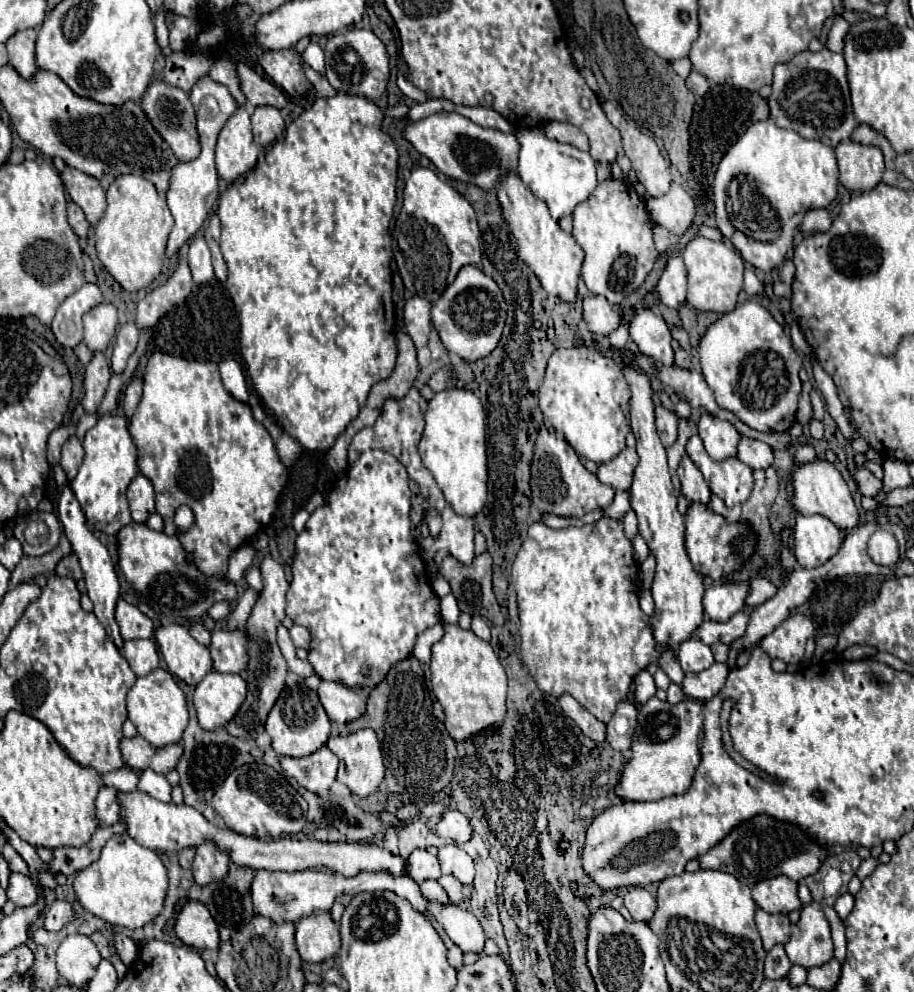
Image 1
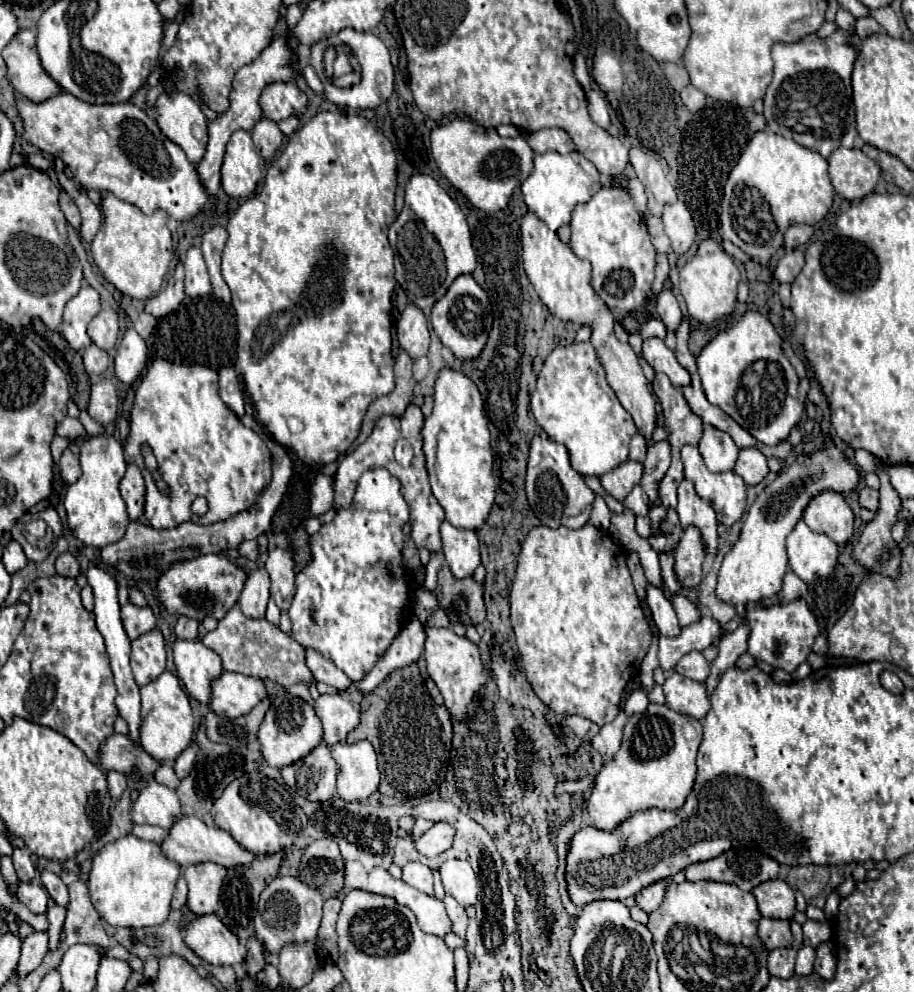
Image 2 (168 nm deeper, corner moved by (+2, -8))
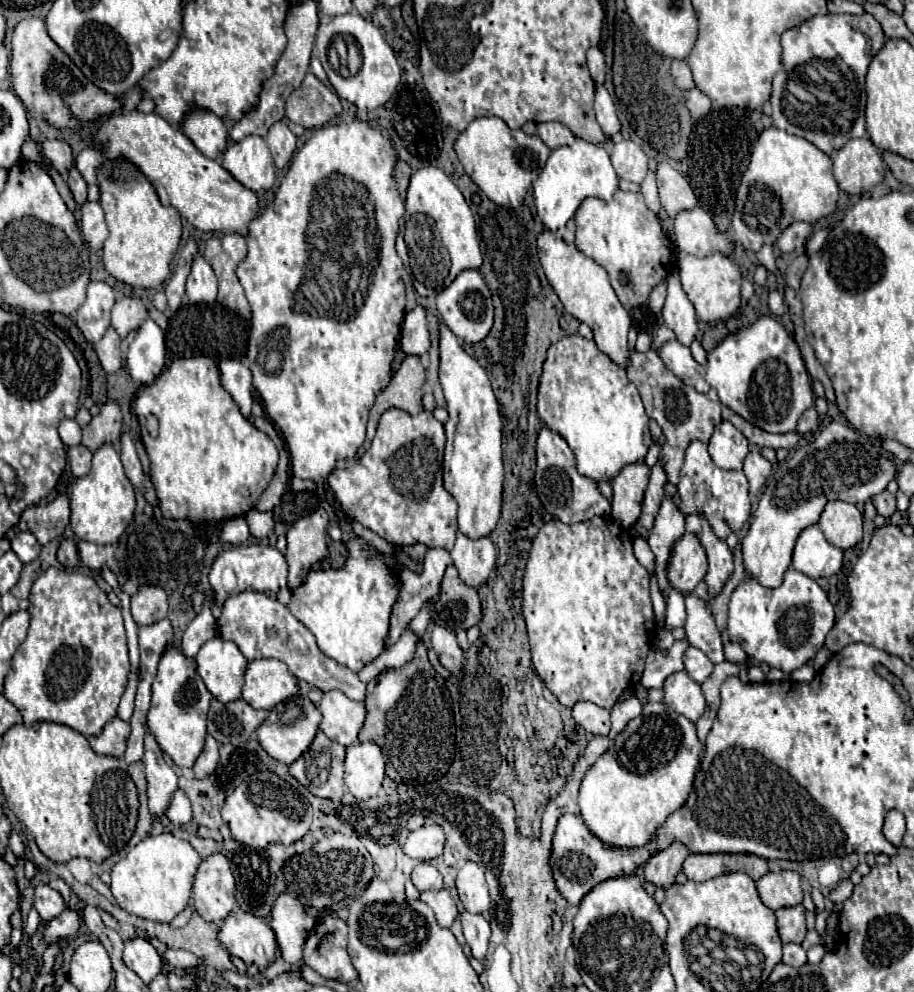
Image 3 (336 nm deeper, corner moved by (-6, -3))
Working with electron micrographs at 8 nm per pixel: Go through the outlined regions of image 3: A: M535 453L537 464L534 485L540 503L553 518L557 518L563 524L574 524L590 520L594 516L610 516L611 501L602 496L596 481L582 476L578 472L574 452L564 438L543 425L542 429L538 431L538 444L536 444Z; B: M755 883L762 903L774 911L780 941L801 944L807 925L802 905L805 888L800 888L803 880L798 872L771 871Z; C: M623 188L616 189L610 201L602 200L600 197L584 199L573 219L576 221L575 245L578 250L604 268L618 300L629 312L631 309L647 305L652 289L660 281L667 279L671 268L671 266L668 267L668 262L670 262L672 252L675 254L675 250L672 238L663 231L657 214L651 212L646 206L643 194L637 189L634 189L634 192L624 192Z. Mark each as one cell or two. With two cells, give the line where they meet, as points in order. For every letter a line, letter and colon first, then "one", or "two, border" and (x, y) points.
A: one
B: two, border (801, 905), (780, 907), (774, 911)
C: one

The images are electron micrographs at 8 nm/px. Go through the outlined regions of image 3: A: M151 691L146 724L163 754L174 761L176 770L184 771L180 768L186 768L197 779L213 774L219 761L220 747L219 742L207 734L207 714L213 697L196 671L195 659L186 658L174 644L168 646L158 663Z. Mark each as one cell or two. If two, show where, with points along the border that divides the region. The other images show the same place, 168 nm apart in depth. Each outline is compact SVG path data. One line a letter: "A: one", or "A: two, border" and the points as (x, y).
A: two, border (207, 734), (204, 737), (203, 747), (193, 761), (189, 771)

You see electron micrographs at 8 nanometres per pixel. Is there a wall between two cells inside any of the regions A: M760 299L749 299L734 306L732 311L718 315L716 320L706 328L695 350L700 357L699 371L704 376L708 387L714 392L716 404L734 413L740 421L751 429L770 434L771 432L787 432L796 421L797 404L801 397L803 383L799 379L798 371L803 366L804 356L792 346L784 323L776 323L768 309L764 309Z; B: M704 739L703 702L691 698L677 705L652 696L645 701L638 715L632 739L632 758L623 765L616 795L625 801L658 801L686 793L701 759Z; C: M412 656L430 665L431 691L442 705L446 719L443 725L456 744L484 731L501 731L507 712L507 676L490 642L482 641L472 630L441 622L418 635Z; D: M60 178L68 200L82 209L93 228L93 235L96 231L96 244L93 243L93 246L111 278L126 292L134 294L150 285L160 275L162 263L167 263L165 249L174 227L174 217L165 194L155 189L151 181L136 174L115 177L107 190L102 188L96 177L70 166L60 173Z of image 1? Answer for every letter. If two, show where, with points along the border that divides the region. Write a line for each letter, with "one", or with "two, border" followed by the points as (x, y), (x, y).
A: one
B: one
C: two, border (445, 624), (445, 632), (430, 649), (429, 664)
D: two, border (105, 190), (105, 209), (93, 228)

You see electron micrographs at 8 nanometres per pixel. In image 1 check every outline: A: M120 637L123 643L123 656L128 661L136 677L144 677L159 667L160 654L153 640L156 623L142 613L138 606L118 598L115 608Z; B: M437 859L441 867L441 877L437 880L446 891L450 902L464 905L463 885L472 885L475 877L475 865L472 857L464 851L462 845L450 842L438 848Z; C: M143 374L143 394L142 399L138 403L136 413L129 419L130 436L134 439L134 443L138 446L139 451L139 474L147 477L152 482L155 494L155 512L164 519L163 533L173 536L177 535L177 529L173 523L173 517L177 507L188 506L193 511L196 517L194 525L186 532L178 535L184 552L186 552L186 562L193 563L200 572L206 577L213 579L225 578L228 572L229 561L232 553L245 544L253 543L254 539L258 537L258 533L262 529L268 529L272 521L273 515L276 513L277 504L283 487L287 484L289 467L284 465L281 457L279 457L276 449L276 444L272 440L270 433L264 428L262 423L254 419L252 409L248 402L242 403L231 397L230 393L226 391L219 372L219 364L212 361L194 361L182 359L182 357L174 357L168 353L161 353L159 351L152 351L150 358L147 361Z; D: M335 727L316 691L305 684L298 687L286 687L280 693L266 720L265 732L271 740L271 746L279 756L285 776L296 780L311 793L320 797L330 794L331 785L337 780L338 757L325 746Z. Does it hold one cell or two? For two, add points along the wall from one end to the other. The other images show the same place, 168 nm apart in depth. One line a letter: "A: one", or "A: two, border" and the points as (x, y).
A: two, border (152, 638), (134, 638), (125, 642)
B: two, border (441, 874), (450, 873), (463, 884)
C: one
D: two, border (324, 746), (322, 745), (305, 756), (279, 756)

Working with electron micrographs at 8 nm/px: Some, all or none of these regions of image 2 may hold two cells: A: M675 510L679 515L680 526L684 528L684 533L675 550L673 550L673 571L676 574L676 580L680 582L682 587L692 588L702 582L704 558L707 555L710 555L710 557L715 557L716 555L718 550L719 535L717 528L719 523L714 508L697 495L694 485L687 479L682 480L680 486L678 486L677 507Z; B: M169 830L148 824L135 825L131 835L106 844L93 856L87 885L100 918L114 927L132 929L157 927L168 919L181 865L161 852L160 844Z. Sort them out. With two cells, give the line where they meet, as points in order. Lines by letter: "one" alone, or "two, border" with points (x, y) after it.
A: two, border (685, 530), (689, 525), (697, 528), (707, 554)
B: two, border (131, 834), (145, 839), (159, 844)

